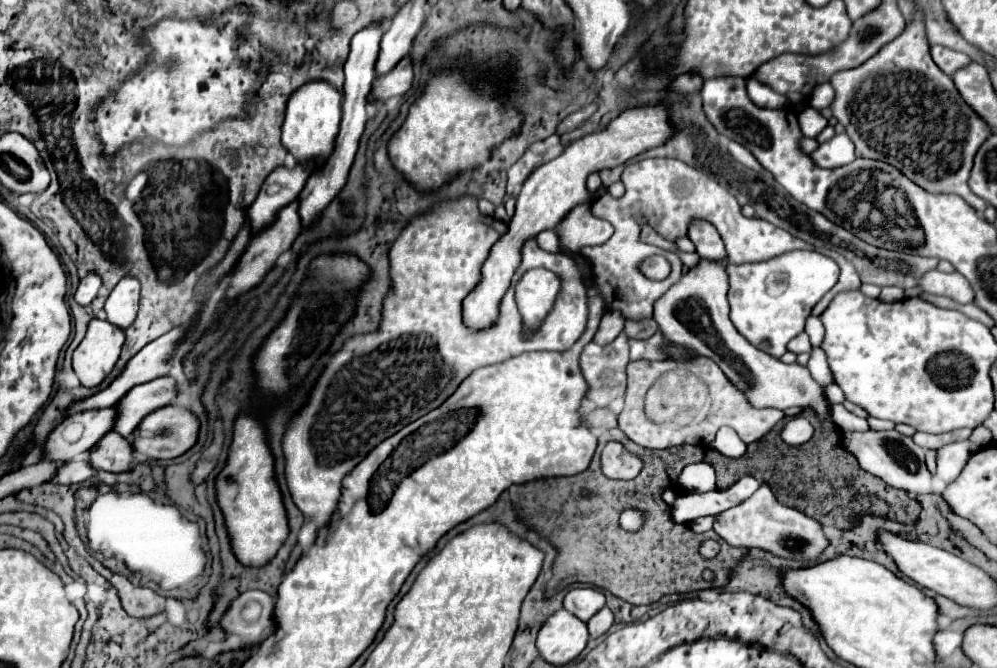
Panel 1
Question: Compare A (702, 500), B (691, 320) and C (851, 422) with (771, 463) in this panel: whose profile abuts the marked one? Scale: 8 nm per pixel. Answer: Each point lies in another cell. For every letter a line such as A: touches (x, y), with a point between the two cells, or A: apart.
A: touches (738, 480)
B: touches (816, 413)
C: touches (836, 425)

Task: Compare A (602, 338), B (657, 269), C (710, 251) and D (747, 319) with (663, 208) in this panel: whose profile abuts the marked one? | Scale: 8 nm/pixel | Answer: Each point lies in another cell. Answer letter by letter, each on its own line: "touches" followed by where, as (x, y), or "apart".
A: touches (617, 312)
B: touches (652, 278)
C: touches (716, 231)
D: touches (772, 258)

